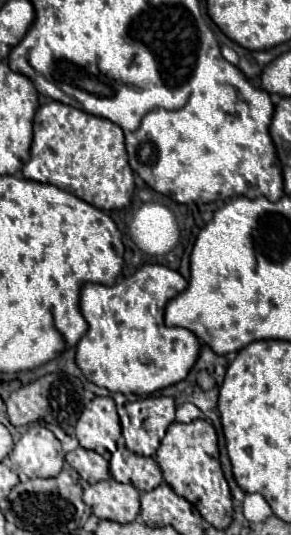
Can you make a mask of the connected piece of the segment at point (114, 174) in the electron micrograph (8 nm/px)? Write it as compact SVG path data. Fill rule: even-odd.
M61 102L43 104L33 120L31 159L23 166L27 180L53 184L101 210L121 210L133 198L133 170L125 152L123 130L107 118L91 116Z

